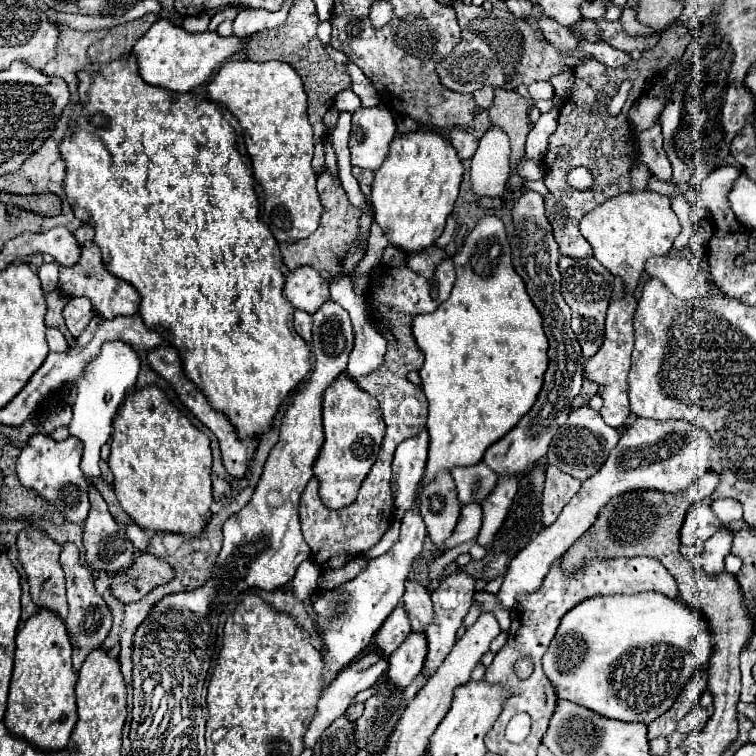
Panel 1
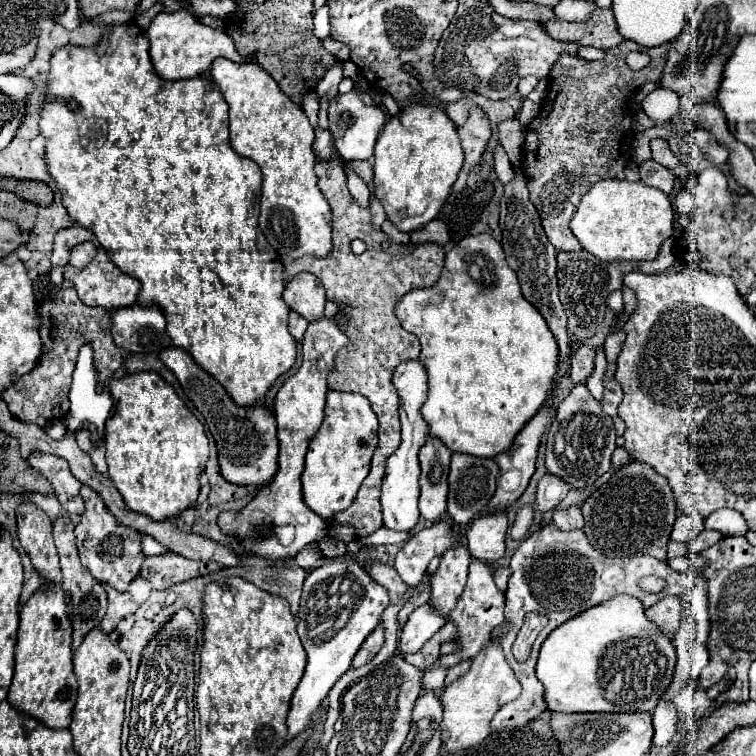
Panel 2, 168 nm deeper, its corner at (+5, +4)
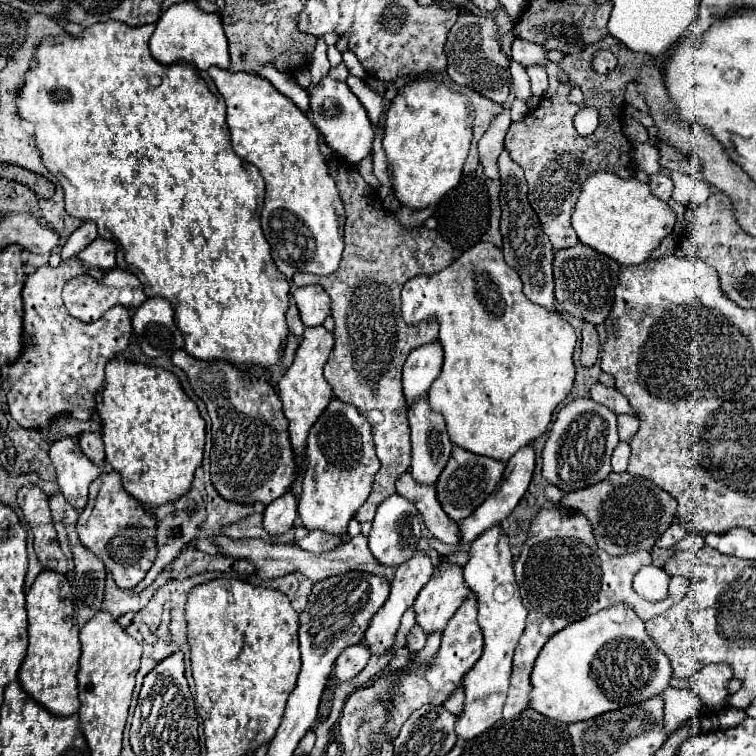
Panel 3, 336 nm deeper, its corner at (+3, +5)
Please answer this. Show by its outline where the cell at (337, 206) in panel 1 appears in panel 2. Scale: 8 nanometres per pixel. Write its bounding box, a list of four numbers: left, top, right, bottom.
[281,146,445,538]

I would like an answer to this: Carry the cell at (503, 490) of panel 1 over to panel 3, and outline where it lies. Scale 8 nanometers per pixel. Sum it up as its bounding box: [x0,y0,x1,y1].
[457,527,527,739]

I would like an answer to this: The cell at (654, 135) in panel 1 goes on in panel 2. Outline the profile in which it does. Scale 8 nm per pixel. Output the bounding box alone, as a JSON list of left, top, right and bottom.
[639,160,675,194]

